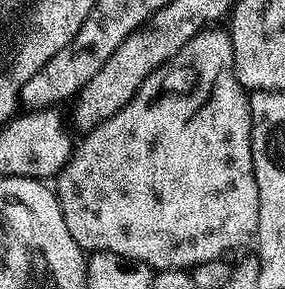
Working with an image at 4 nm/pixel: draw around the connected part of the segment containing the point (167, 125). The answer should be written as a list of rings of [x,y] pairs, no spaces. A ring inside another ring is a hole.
[[[210,26],[195,34],[179,54],[171,57],[166,64],[159,66],[145,79],[143,86],[107,122],[103,122],[95,130],[84,133],[79,143],[74,147],[69,161],[61,168],[55,177],[55,191],[57,201],[63,210],[63,222],[67,222],[67,230],[71,230],[71,238],[86,253],[110,252],[119,254],[123,258],[131,258],[143,262],[154,270],[162,268],[180,268],[192,270],[198,264],[222,259],[232,248],[245,244],[254,239],[257,234],[259,222],[259,186],[255,182],[255,170],[253,169],[253,155],[251,154],[251,114],[249,113],[249,96],[246,89],[233,73],[233,47],[228,31],[220,27]]]

